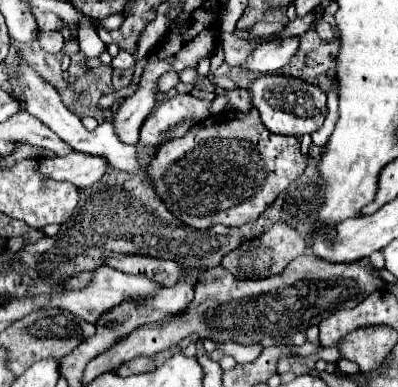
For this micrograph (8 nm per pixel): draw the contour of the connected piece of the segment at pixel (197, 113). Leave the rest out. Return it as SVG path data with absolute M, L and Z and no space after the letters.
M178 94L158 106L156 112L152 112L140 130L140 144L146 146L158 146L162 144L168 134L184 124L184 122L200 122L210 114L212 102L194 98L190 94Z

